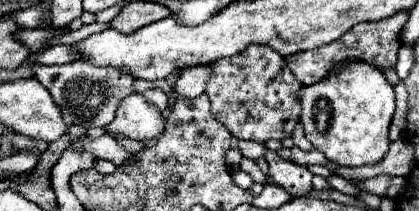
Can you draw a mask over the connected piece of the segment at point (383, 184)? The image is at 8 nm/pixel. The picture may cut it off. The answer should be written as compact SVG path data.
M379 175L379 177L373 177L373 179L367 179L367 181L361 181L361 183L355 183L357 187L363 187L365 191L369 191L369 193L375 193L375 195L385 195L385 191L389 189L389 185L391 185L391 179L393 177L389 177L389 175Z

